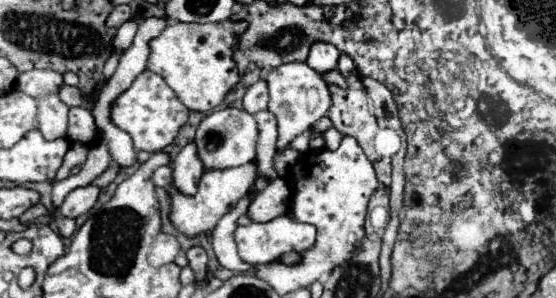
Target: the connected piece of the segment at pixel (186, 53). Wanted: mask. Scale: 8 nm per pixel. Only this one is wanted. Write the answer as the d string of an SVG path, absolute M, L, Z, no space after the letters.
M230 20L218 24L170 22L164 32L150 42L152 52L148 58L148 70L160 74L188 110L210 112L240 80L232 62L232 48L244 30L244 22Z

